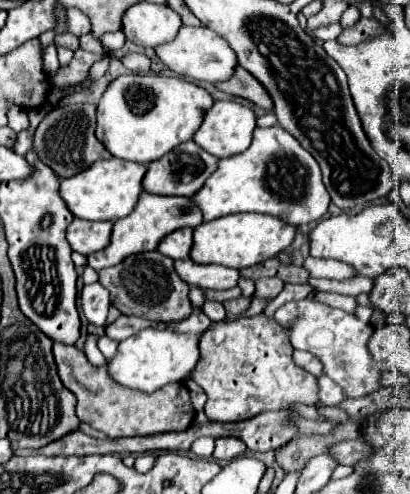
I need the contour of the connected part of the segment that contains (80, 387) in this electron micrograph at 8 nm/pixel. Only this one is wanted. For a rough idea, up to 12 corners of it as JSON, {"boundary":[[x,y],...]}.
{"boundary":[[53,344],[77,418],[107,438],[181,432],[195,408],[183,382],[143,394],[107,364]]}

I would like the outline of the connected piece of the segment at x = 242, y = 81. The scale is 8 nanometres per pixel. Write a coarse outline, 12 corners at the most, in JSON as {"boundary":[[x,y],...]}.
{"boundary":[[245,68],[223,84],[221,92],[241,96],[273,110],[267,90]]}

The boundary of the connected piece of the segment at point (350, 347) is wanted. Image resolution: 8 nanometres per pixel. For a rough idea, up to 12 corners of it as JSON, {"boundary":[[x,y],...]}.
{"boundary":[[305,298],[277,308],[295,350],[345,398],[381,388],[373,326]]}

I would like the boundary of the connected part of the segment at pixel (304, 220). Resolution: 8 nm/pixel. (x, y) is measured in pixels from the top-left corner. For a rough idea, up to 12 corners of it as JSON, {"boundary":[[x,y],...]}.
{"boundary":[[281,126],[223,158],[193,196],[293,226],[325,216],[315,158]]}

